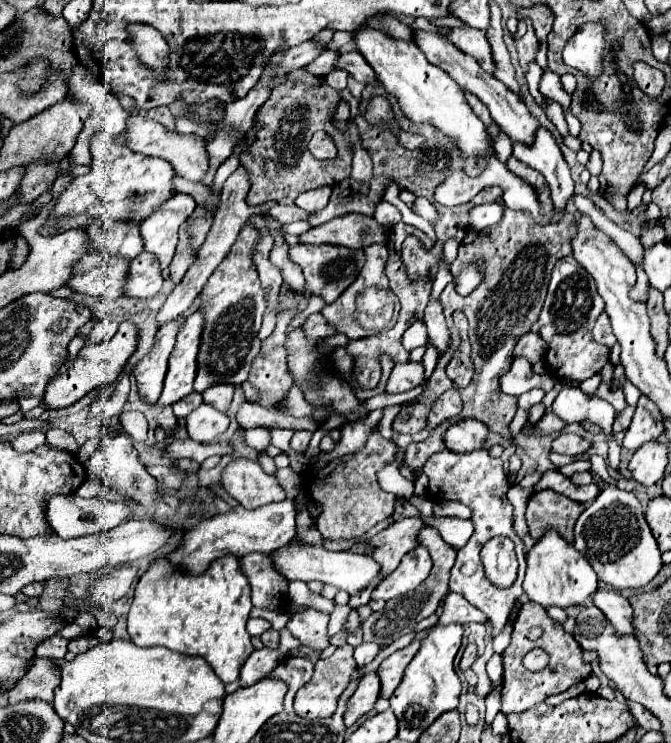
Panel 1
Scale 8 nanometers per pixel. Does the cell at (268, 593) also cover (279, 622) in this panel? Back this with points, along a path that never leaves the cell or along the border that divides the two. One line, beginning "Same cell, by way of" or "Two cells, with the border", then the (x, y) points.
Two cells, with the border (254, 607), (269, 610), (278, 610), (282, 608), (287, 609)

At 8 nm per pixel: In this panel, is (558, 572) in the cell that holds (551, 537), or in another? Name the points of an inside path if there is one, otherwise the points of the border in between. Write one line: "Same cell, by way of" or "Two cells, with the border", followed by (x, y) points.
Same cell, by way of (557, 555)

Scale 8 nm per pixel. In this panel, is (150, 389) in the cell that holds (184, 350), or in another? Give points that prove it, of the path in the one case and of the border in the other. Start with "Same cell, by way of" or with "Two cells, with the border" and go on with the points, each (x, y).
Two cells, with the border (158, 403), (168, 370), (169, 356), (174, 350), (177, 334), (186, 320)

